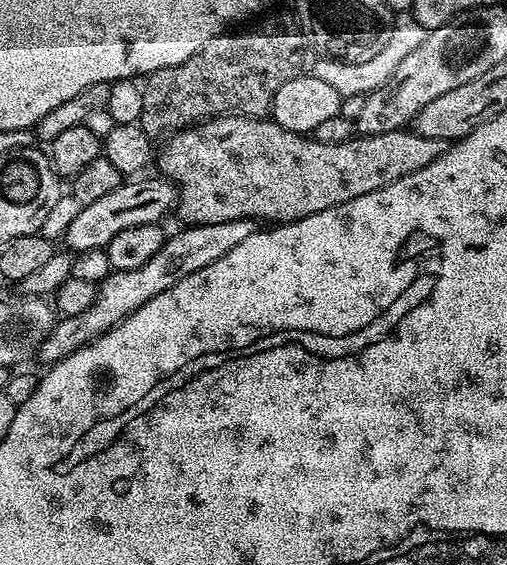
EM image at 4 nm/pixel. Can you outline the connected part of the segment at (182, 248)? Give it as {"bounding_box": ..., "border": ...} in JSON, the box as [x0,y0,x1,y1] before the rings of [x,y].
{"bounding_box":[37,219,257,367],"border":[[[229,219],[229,223],[205,223],[204,225],[188,225],[180,228],[180,233],[171,233],[167,241],[142,267],[133,267],[133,271],[112,273],[98,285],[95,298],[85,311],[79,315],[59,317],[47,338],[39,344],[37,350],[38,360],[44,361],[44,366],[50,367],[55,362],[73,355],[81,347],[93,343],[101,335],[105,335],[113,327],[117,327],[126,317],[133,315],[137,307],[145,307],[153,295],[161,295],[161,291],[169,291],[173,283],[193,275],[193,271],[201,271],[201,267],[209,267],[209,263],[217,263],[221,255],[229,255],[237,243],[249,239],[249,235],[257,232],[256,222],[249,219]]]}

